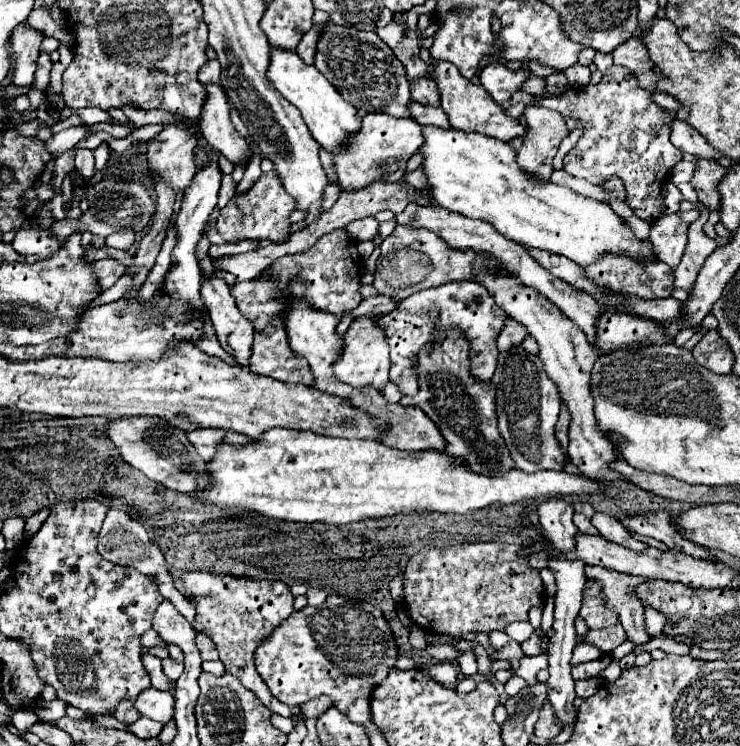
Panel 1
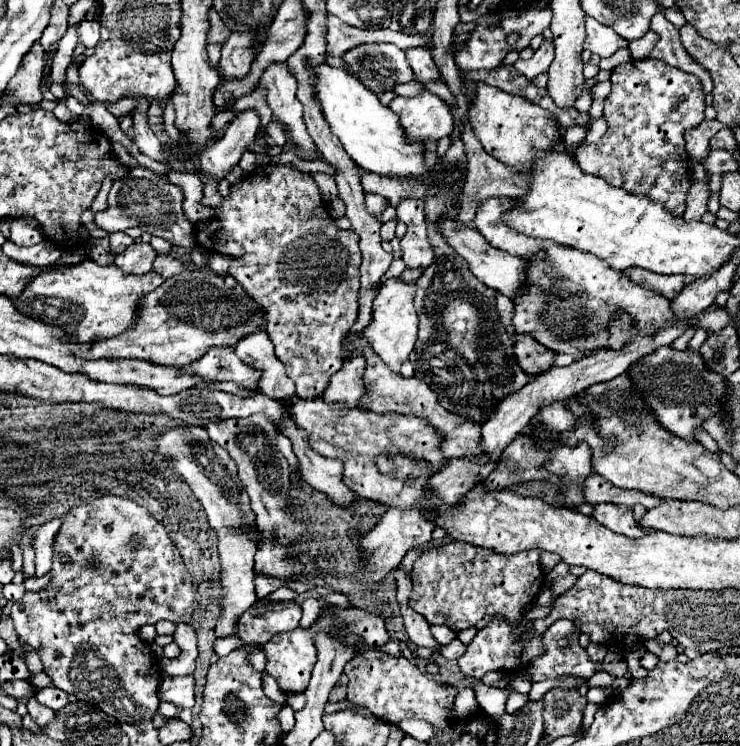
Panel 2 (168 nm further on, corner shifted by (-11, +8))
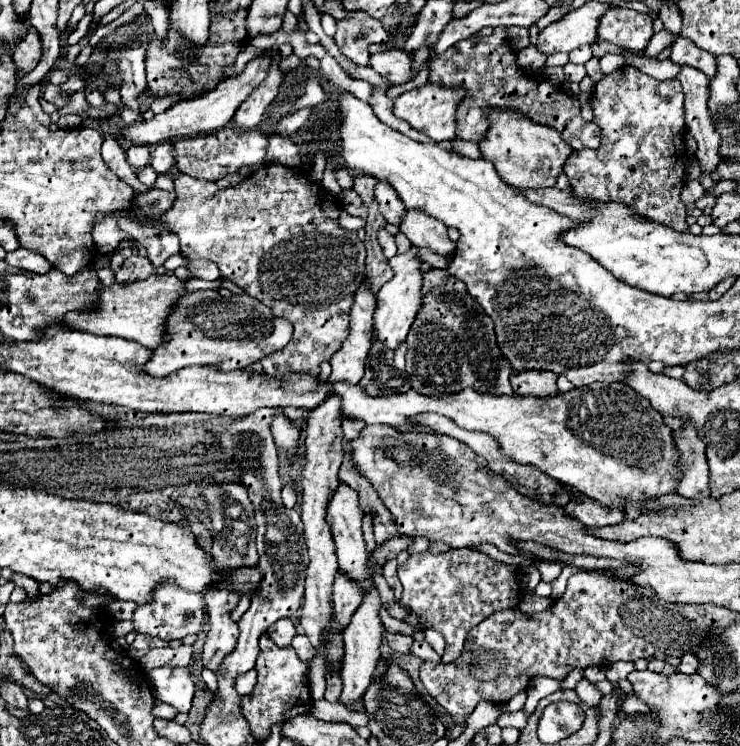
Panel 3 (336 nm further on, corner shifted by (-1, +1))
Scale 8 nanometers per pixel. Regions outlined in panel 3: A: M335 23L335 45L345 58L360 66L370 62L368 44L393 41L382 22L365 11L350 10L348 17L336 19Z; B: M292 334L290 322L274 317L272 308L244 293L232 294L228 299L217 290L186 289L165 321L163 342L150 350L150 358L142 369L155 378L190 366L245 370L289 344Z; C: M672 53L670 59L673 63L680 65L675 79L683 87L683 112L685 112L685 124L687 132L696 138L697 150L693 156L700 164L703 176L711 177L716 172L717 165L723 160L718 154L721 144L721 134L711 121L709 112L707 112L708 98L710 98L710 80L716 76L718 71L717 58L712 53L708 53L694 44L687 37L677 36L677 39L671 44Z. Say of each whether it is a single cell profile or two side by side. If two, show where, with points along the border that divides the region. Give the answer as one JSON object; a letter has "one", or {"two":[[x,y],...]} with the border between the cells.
{"A":"one","B":"one","C":{"two":[[680,66],[682,64],[693,66],[701,70],[709,80]]}}

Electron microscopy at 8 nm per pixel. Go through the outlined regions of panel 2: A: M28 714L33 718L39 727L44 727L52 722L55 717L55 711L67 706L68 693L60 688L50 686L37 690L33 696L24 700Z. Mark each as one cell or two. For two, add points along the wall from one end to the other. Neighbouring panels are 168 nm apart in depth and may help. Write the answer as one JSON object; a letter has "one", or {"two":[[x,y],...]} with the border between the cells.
{"A":{"two":[[34,695],[38,701],[55,710]]}}

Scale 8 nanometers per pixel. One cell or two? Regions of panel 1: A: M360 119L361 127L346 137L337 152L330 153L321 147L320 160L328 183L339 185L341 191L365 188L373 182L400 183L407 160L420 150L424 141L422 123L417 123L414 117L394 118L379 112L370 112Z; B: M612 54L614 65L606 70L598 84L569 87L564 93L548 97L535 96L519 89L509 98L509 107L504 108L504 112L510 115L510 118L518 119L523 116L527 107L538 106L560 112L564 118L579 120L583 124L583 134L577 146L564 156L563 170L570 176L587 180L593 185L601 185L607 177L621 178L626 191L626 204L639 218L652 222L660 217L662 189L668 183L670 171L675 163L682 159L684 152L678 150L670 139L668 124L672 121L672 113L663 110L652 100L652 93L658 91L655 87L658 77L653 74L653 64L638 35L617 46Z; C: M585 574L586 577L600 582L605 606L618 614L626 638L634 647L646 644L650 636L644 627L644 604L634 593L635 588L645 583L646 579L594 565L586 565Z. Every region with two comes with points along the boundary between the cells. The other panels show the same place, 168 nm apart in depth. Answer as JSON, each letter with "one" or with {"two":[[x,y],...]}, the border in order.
{"A":{"two":[[330,153],[334,169],[337,184]]},"B":{"two":[[614,65],[626,67],[635,76],[636,81],[651,93]]},"C":"one"}

